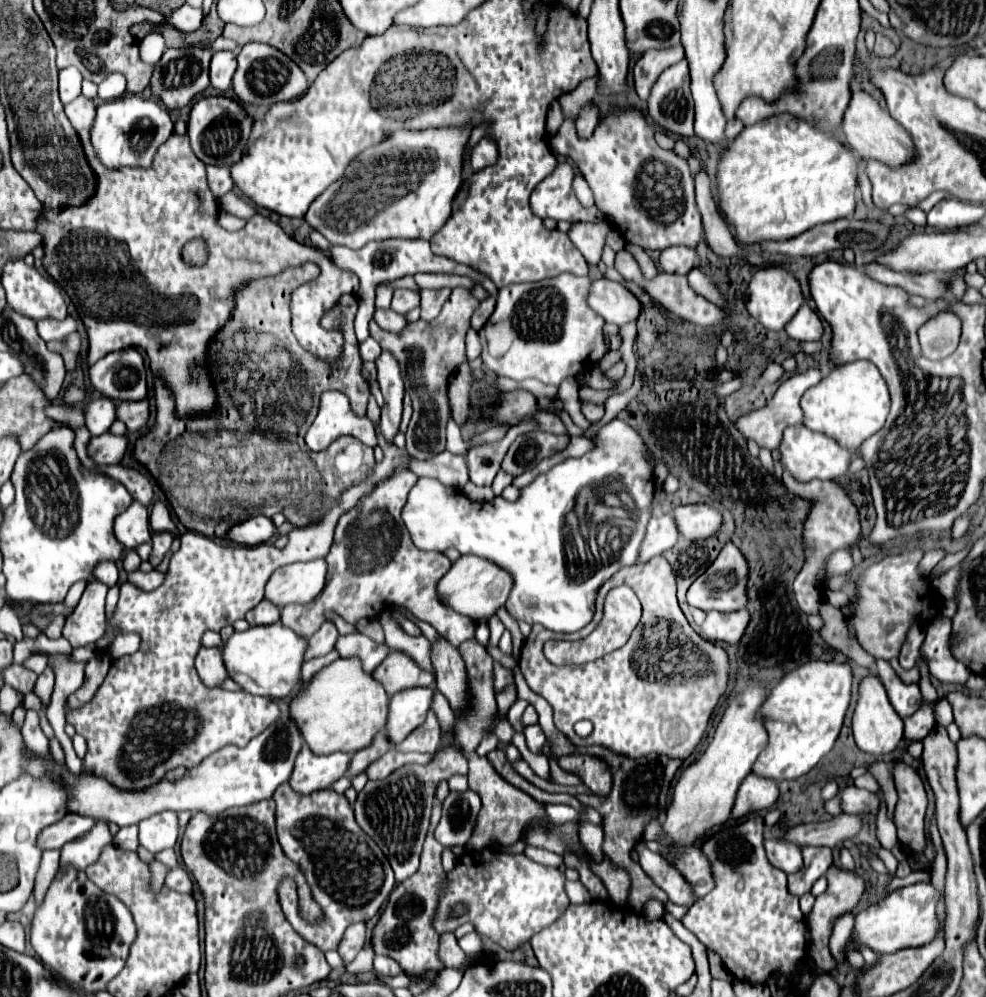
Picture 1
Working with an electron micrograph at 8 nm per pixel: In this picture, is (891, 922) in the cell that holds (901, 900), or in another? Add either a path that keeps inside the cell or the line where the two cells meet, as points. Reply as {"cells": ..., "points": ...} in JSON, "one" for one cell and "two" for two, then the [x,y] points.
{"cells":"one","points":[[901,915]]}

